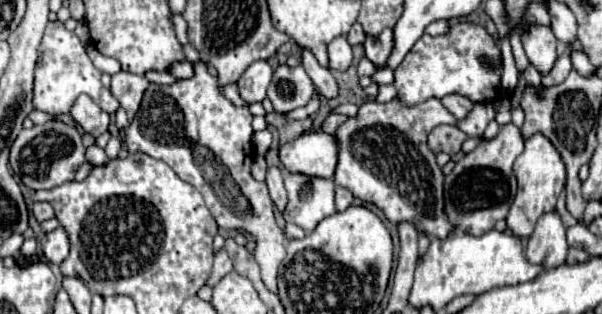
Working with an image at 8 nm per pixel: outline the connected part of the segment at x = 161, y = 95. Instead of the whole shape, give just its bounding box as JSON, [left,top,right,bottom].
[126,63,286,295]

